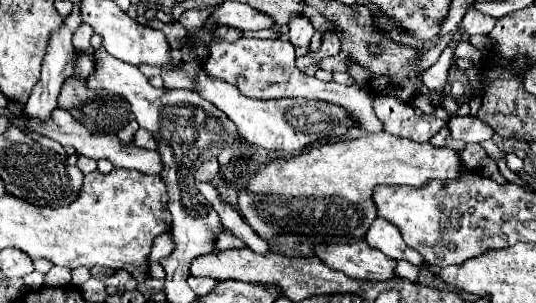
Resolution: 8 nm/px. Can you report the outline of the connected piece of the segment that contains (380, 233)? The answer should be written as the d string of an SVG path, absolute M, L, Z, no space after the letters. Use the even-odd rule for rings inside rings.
M377 218L371 224L365 240L367 240L367 244L371 248L381 250L385 256L389 256L393 260L407 260L407 262L411 262L415 266L421 266L423 264L421 254L417 250L409 248L403 242L403 238L399 234L399 228L395 224L391 224L391 222L383 220L383 218Z

